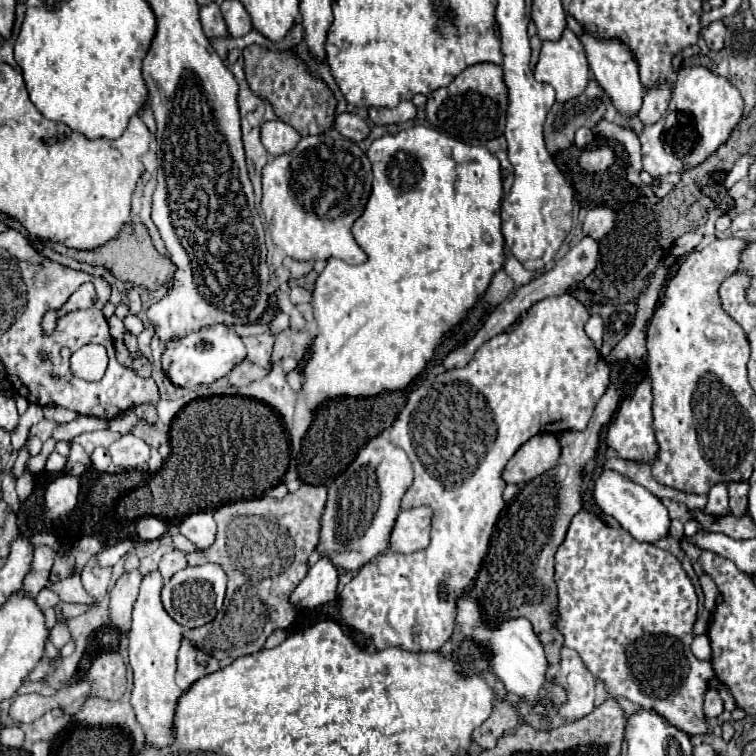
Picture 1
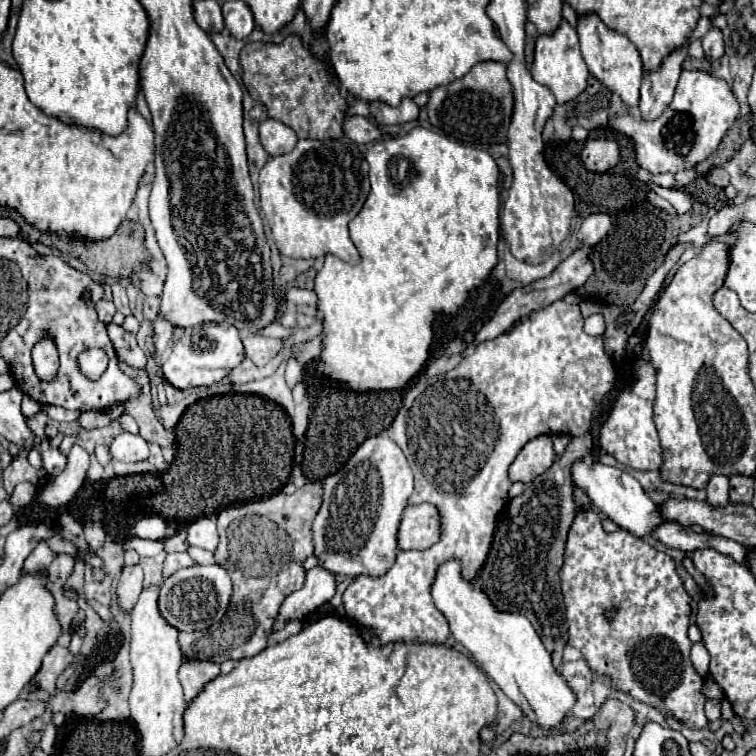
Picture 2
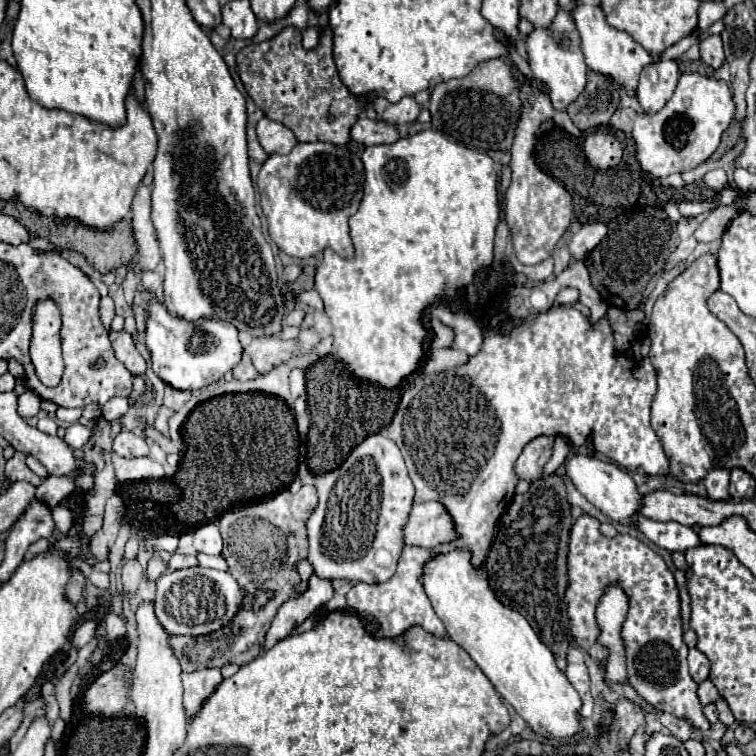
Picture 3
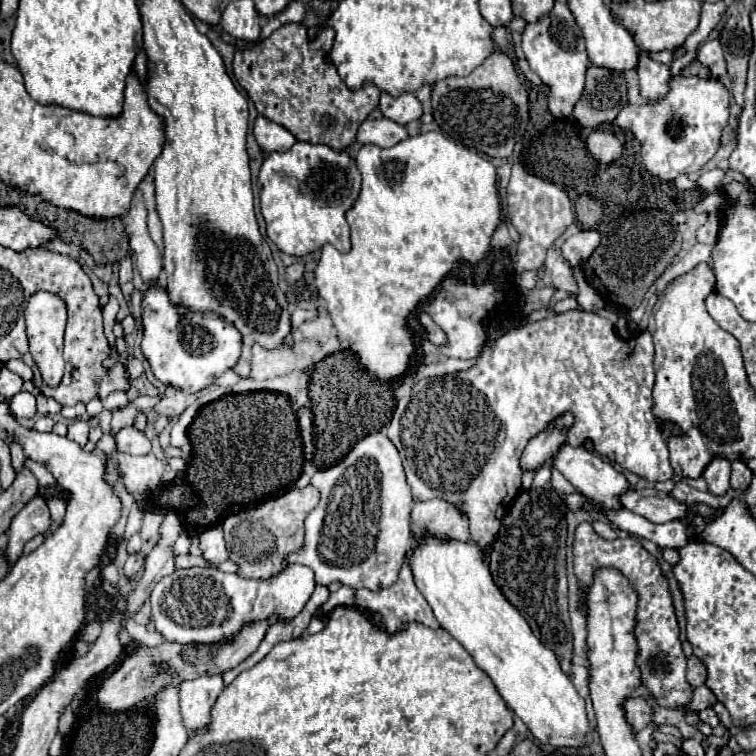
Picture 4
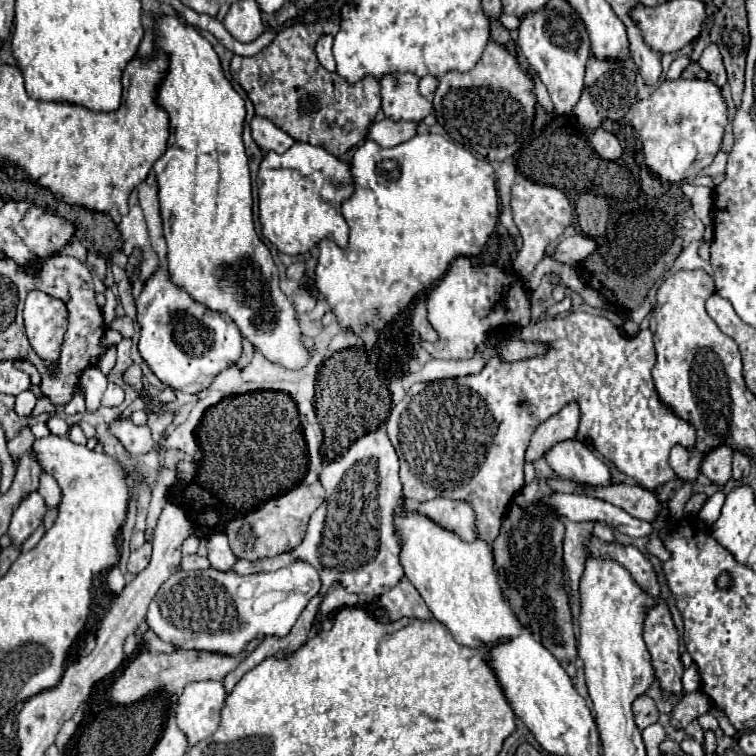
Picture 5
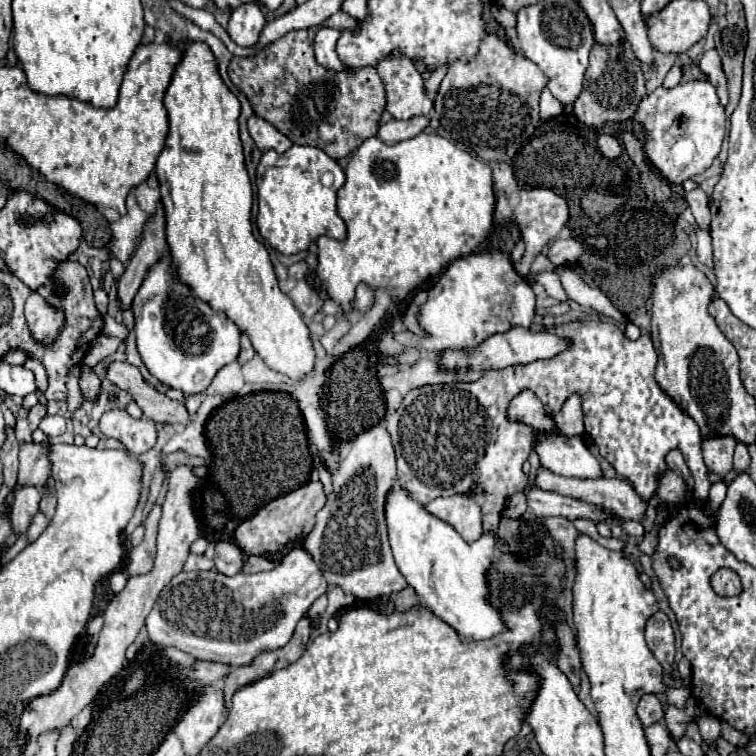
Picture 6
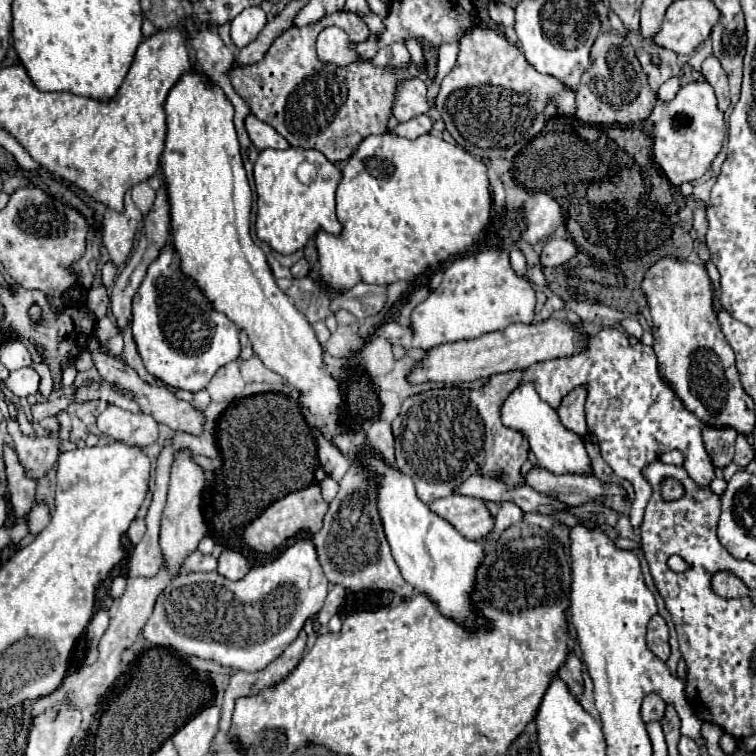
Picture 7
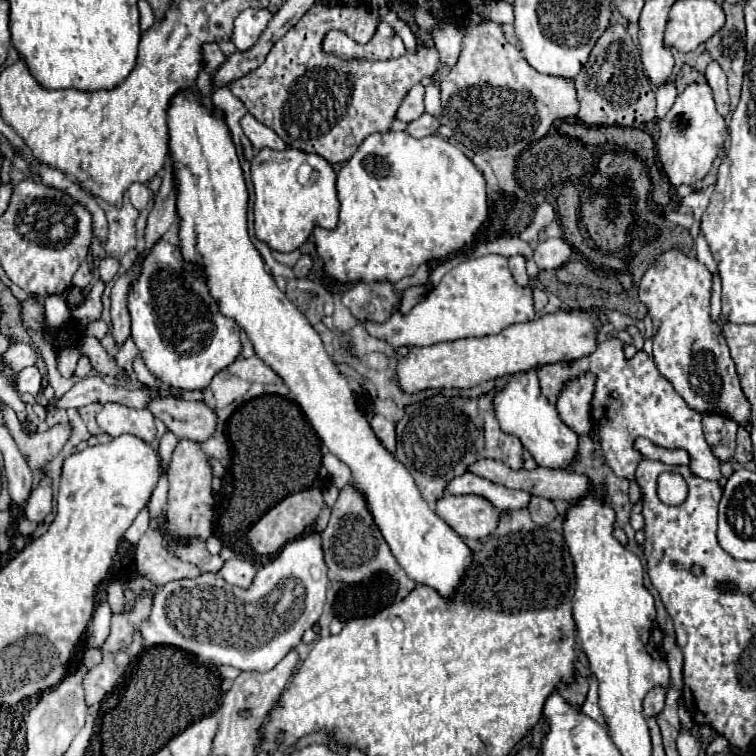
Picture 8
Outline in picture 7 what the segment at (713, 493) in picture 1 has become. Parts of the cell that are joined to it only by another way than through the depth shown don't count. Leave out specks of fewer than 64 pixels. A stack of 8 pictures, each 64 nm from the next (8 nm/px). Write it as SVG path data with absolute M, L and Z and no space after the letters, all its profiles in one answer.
M704 428L704 446L716 468L726 468L734 458L736 432L732 428Z

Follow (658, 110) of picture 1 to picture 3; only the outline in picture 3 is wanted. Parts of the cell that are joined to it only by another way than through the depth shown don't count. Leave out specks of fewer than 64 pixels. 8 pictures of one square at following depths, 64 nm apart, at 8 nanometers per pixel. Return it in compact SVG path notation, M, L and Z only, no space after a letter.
M662 60L656 64L648 64L640 74L638 84L638 102L648 114L656 114L664 108L664 104L672 98L674 88L678 84L680 70L676 60Z

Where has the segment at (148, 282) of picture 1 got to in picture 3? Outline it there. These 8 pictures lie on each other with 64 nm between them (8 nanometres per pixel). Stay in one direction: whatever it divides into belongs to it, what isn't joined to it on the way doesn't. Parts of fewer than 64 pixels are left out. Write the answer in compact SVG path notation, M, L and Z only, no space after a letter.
M16 200L12 202L12 216L18 218L32 236L38 236L38 238L44 238L48 242L52 242L56 248L64 248L64 250L76 250L80 254L86 256L86 260L90 262L92 268L96 268L98 272L106 274L106 272L112 272L116 270L118 266L126 266L130 264L132 260L136 260L138 256L138 246L136 246L136 240L134 240L134 232L132 232L132 220L124 218L120 220L112 232L98 232L98 230L92 230L92 228L84 228L80 226L76 220L68 220L64 224L56 224L54 220L50 218L42 218L38 214L32 214L28 208L24 208L22 204L18 204Z

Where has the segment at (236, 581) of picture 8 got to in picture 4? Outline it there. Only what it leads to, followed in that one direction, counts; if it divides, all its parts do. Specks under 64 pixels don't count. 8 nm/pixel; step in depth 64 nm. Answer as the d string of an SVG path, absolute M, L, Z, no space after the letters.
M216 524L214 528L204 530L200 536L200 550L202 556L214 564L220 564L224 560L228 560L228 552L226 552L226 544L224 544L224 536L222 536L221 524Z

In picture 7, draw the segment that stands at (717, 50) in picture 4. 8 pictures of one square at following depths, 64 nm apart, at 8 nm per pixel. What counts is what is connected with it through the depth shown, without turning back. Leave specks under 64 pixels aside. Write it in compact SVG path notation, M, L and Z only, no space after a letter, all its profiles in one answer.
M708 56L702 62L702 74L704 78L714 86L716 90L716 98L718 98L718 108L724 112L730 106L730 94L728 94L728 80L726 74L718 62L716 56Z

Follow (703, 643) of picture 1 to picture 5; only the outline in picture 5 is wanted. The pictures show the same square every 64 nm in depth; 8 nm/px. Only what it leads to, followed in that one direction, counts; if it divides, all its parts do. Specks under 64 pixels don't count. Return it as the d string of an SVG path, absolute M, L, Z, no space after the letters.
M692 664L690 668L686 668L684 676L682 676L682 682L684 682L684 690L686 692L694 692L700 688L700 672L696 668L696 664Z

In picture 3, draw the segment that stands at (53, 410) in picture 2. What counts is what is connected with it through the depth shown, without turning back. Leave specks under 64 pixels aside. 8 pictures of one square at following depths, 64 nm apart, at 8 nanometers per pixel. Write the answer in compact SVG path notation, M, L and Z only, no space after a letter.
M58 408L56 410L56 418L64 420L64 422L70 422L70 424L76 422L80 416L82 416L80 408Z

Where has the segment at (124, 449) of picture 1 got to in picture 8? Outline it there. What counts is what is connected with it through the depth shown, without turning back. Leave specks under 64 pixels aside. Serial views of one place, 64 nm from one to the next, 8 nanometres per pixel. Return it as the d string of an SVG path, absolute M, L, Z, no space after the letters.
M106 404L102 412L96 416L96 422L102 432L110 436L132 434L144 442L152 442L156 438L154 416L150 410L134 410L122 404Z

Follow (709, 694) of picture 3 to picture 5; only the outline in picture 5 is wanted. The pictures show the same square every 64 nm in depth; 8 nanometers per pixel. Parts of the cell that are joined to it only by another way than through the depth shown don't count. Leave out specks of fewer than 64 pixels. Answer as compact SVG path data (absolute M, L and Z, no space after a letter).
M690 692L690 694L684 694L684 698L674 708L674 712L670 716L670 722L676 728L686 728L688 722L692 722L702 712L708 712L708 710L710 710L708 696L702 694L702 692Z

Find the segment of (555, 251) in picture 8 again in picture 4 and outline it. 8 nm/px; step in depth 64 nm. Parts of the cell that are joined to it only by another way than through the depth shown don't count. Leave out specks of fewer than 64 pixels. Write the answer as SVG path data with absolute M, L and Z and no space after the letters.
M580 230L562 244L562 254L574 268L582 266L600 244L600 238L602 236L598 230Z

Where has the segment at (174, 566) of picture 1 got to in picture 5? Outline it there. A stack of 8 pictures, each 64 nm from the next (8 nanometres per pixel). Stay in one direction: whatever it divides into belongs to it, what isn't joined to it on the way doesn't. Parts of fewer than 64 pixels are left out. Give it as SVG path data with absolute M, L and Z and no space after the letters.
M198 554L185 555L181 561L181 569L185 571L203 570L210 567L207 557L199 556Z

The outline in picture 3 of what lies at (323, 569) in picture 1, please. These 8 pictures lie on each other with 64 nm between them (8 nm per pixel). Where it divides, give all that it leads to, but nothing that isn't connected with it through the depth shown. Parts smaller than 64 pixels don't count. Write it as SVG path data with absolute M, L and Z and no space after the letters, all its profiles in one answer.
M312 574L308 578L308 588L302 594L296 594L290 600L286 600L278 608L278 614L274 616L272 626L270 626L268 634L266 634L264 650L272 648L278 640L290 636L292 628L302 624L308 616L312 616L316 608L325 605L332 598L332 594L334 594L332 582Z

